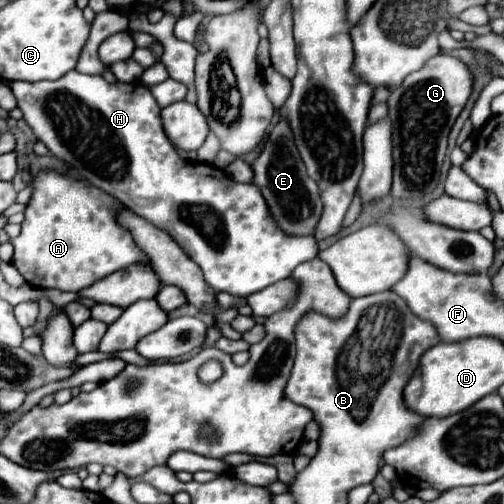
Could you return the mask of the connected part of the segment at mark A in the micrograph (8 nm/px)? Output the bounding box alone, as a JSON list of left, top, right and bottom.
[12,169,150,291]

